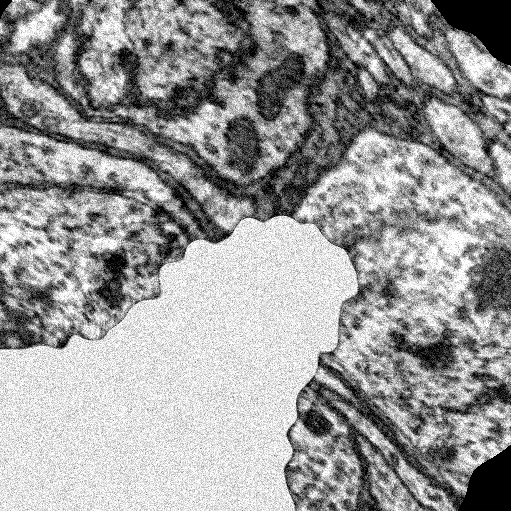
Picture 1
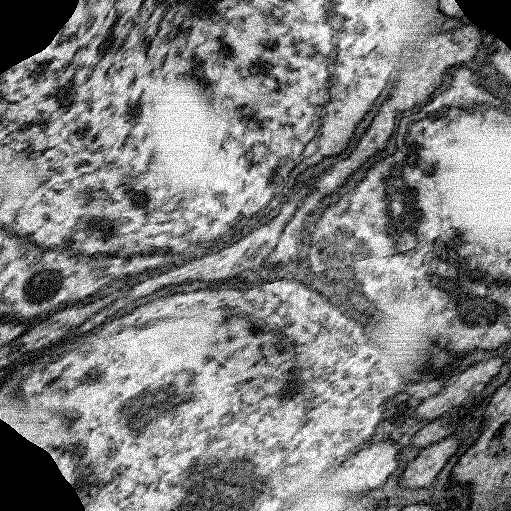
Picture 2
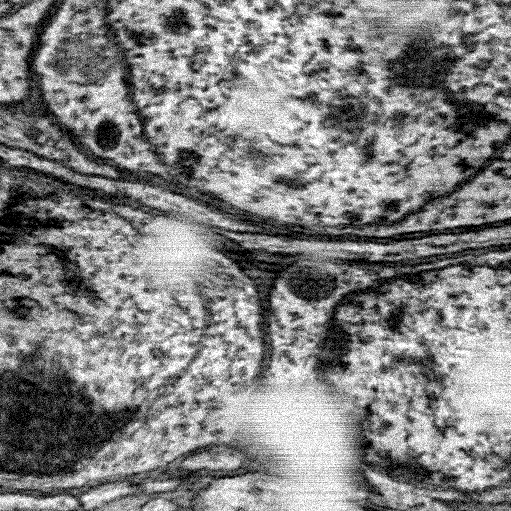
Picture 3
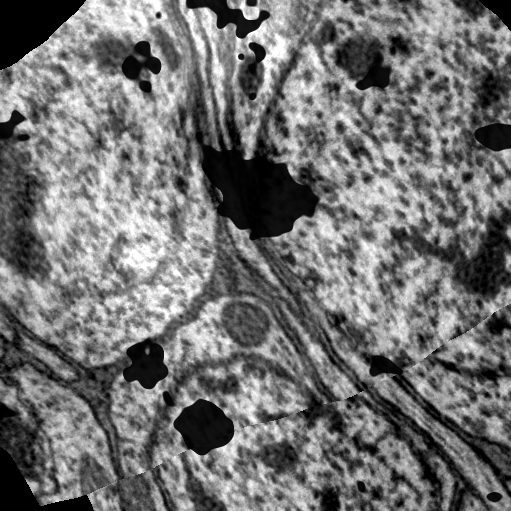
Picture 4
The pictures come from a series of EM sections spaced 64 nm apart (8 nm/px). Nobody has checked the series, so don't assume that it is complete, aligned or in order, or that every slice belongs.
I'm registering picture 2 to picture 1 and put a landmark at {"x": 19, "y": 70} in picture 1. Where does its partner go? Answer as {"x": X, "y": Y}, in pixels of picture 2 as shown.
{"x": 463, "y": 57}

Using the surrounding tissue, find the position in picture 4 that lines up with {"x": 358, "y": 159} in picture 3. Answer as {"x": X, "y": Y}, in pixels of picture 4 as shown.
{"x": 382, "y": 280}

